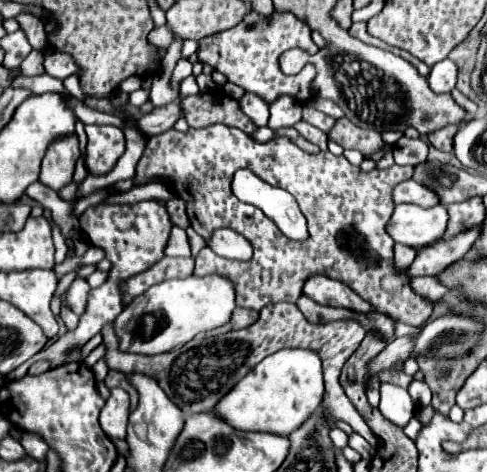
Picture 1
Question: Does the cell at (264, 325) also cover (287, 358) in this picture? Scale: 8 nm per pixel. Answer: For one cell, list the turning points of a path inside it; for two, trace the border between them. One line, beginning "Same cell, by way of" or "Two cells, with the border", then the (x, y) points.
Two cells, with the border (258, 365), (260, 361), (282, 349), (300, 348), (314, 351)

